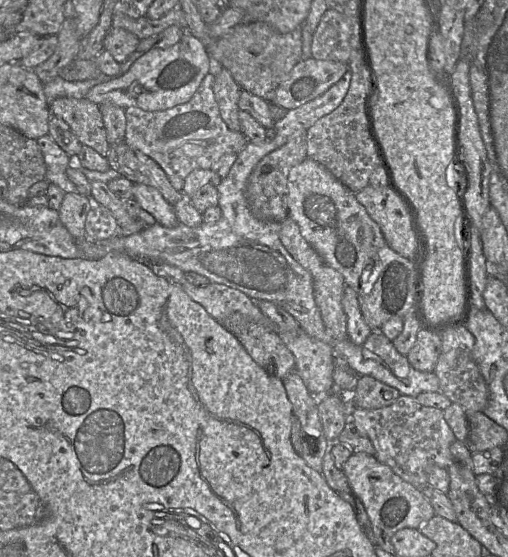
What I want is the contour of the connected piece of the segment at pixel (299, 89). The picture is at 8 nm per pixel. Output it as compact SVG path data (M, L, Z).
M313 57L302 59L288 78L272 92L272 103L287 110L295 109L324 94L348 71L348 64L339 61L318 60Z

